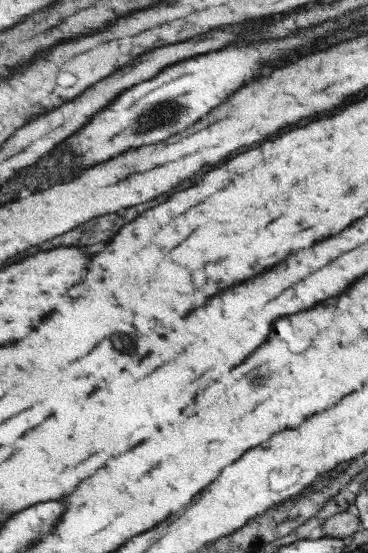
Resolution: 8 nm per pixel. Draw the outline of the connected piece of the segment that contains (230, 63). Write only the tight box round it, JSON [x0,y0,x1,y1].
[42,21,336,169]

